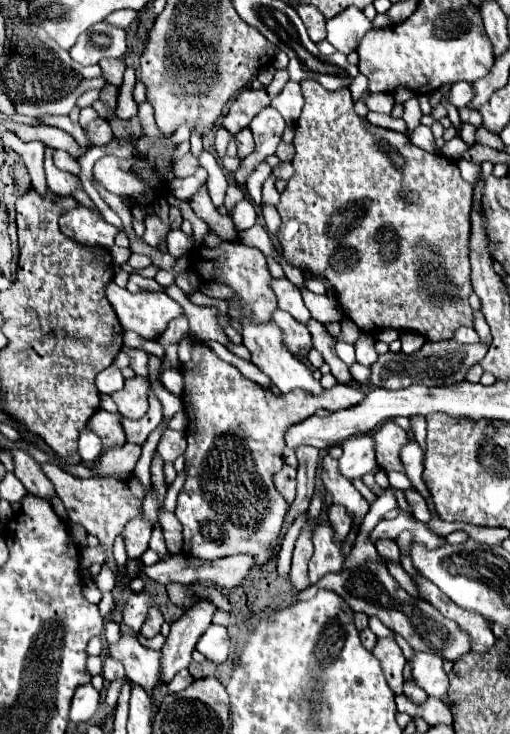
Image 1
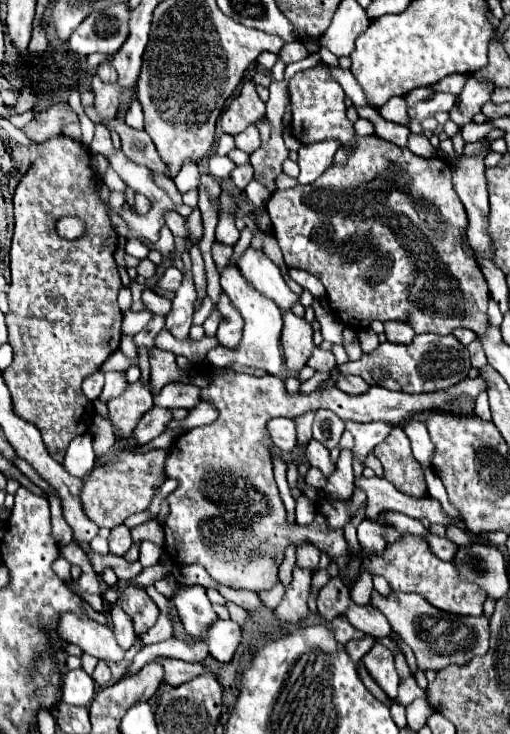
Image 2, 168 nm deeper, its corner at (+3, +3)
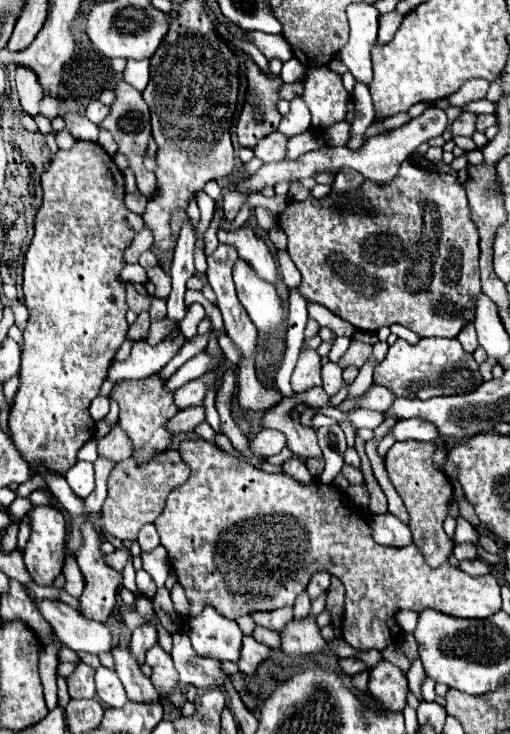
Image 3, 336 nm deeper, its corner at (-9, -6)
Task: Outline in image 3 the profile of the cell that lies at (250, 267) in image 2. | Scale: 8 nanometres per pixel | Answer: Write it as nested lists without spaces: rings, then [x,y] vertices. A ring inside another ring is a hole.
[[[244,222],[240,228],[236,230],[218,230],[218,240],[222,244],[234,246],[238,250],[238,256],[244,258],[248,264],[252,264],[252,268],[258,272],[258,276],[262,276],[268,282],[276,282],[278,270],[276,270],[276,262],[266,246],[266,242],[258,236],[256,228],[252,222]]]

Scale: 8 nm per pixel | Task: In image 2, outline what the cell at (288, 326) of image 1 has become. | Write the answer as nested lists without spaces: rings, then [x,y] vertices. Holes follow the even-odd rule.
[[[284,311],[282,319],[284,319],[282,351],[284,351],[286,369],[292,373],[298,373],[306,365],[314,349],[314,341],[312,341],[314,331],[306,319],[296,317],[292,311]]]

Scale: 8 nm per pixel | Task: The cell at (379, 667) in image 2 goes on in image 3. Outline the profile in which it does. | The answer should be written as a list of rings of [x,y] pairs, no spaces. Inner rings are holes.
[[[380,660],[372,670],[370,670],[370,680],[368,680],[368,694],[384,708],[390,712],[402,712],[406,706],[406,692],[408,692],[408,680],[402,674],[400,668],[394,664]]]

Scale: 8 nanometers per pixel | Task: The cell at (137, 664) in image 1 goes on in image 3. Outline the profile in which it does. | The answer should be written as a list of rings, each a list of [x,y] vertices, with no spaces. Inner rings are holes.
[[[36,596],[32,598],[36,600],[36,608],[40,608],[44,620],[52,624],[52,630],[56,632],[60,642],[70,650],[90,652],[90,654],[100,654],[110,650],[112,636],[104,624],[80,616],[78,610],[70,608],[60,600],[38,600]]]

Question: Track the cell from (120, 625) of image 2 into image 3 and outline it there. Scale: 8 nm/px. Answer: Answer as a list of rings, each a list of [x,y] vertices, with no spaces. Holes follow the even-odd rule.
[[[114,648],[112,656],[114,656],[114,662],[116,662],[118,678],[122,680],[124,688],[126,688],[128,700],[132,700],[132,702],[146,702],[146,704],[152,702],[152,700],[160,700],[160,694],[152,686],[150,678],[146,678],[140,672],[140,666],[130,656],[128,648]]]

